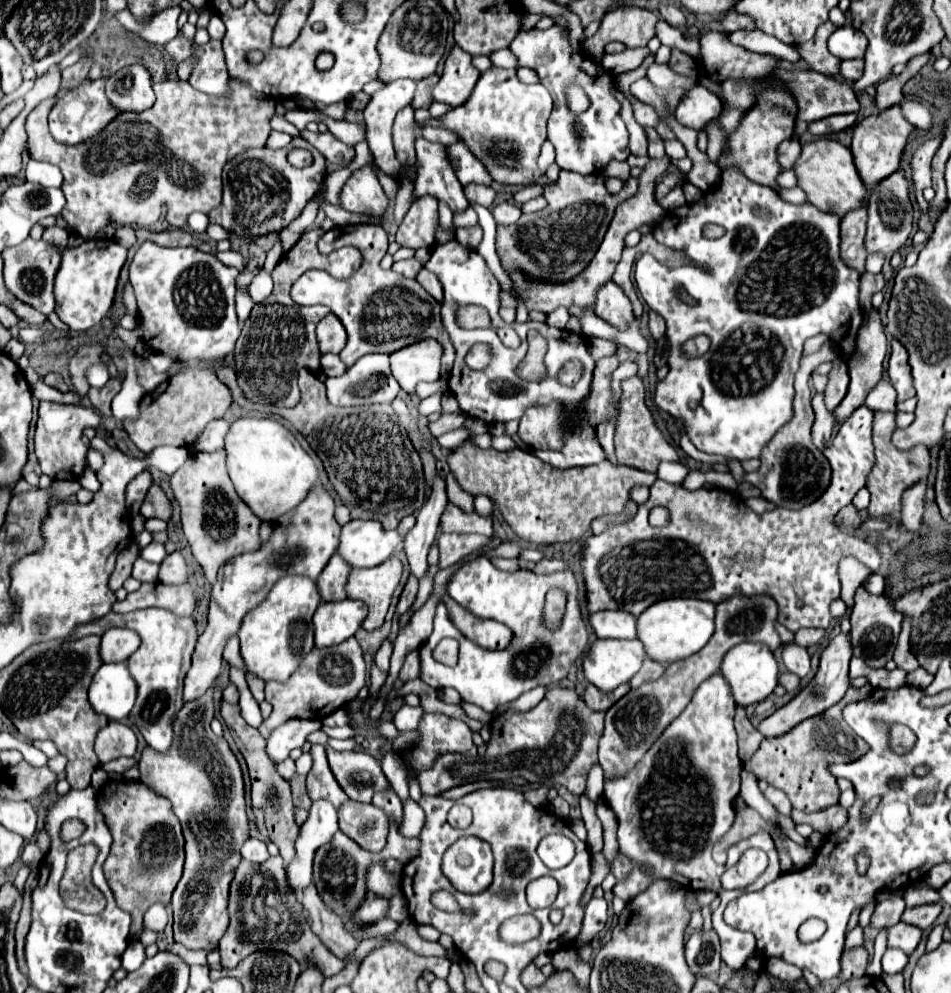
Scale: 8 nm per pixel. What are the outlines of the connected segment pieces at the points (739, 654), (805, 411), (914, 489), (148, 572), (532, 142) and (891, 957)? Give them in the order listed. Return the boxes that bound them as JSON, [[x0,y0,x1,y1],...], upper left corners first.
[[721,643,779,707],[743,341,837,509],[901,483,927,531],[133,557,159,581],[415,67,553,187],[881,949,907,973]]

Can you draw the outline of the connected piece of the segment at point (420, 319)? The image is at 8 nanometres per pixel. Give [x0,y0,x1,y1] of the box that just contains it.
[290,225,455,371]

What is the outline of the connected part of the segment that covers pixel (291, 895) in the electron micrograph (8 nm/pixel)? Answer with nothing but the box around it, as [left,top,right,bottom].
[219,857,345,977]

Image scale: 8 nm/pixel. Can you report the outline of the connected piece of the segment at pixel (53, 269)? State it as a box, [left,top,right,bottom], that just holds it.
[3,239,61,315]

